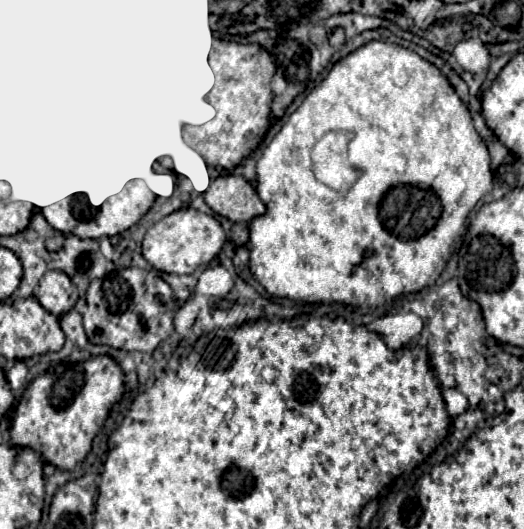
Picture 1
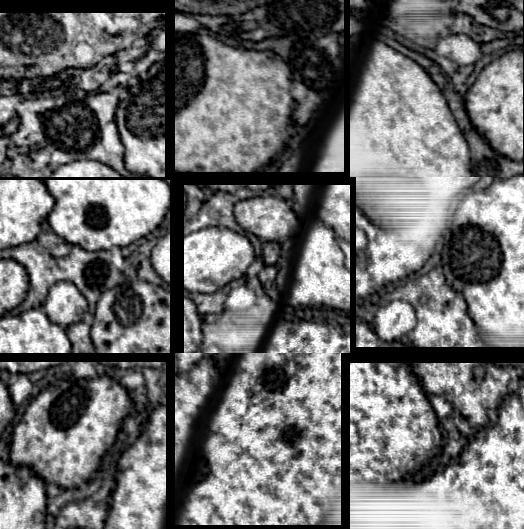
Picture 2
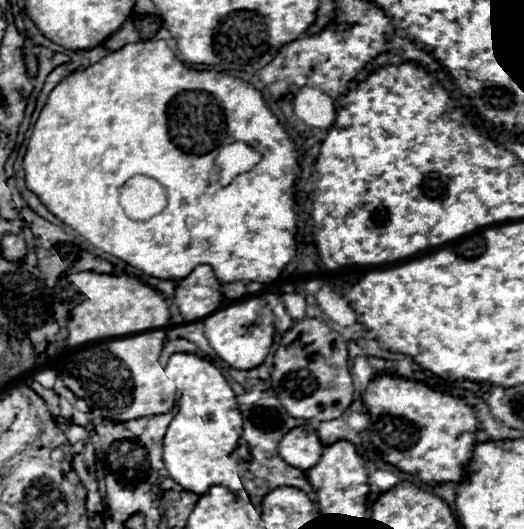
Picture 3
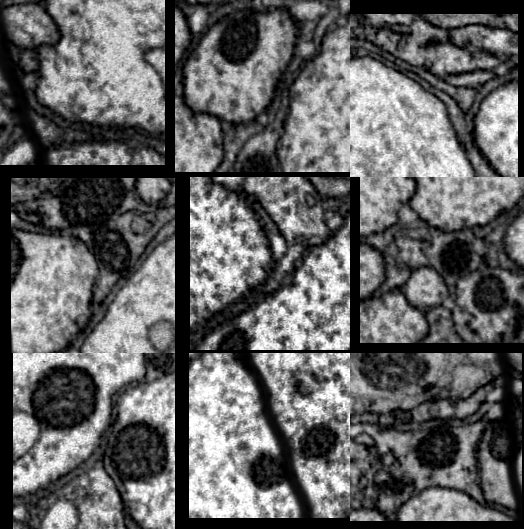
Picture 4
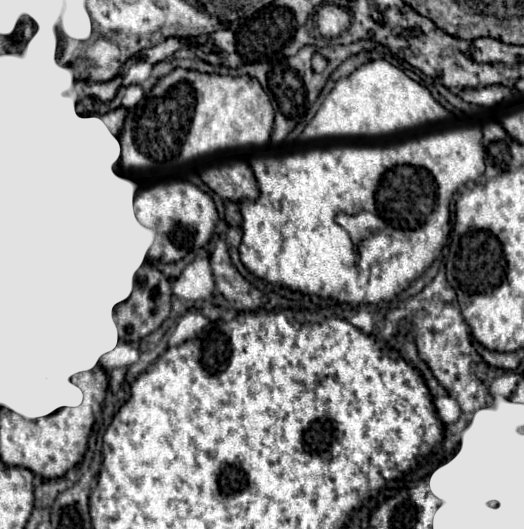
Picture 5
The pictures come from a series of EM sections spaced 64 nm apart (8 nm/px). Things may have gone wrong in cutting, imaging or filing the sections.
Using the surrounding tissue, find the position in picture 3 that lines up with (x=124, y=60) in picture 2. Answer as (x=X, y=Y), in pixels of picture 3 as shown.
(x=59, y=413)

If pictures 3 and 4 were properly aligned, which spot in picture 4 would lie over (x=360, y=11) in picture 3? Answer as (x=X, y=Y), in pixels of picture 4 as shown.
(x=327, y=215)

